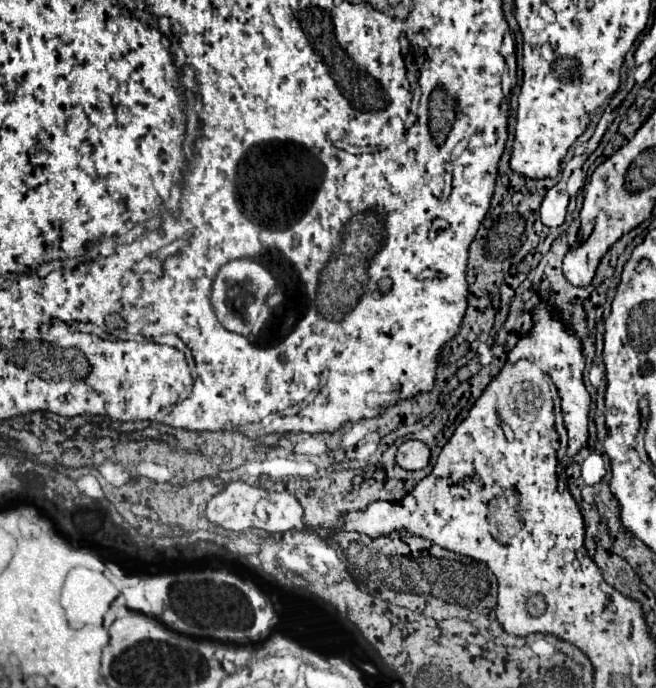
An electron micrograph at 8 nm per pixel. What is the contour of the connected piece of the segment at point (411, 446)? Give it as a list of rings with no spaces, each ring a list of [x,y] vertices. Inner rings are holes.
[[[408,440],[398,448],[396,460],[406,470],[420,470],[420,468],[428,466],[430,450],[426,444],[422,444],[418,440]]]

